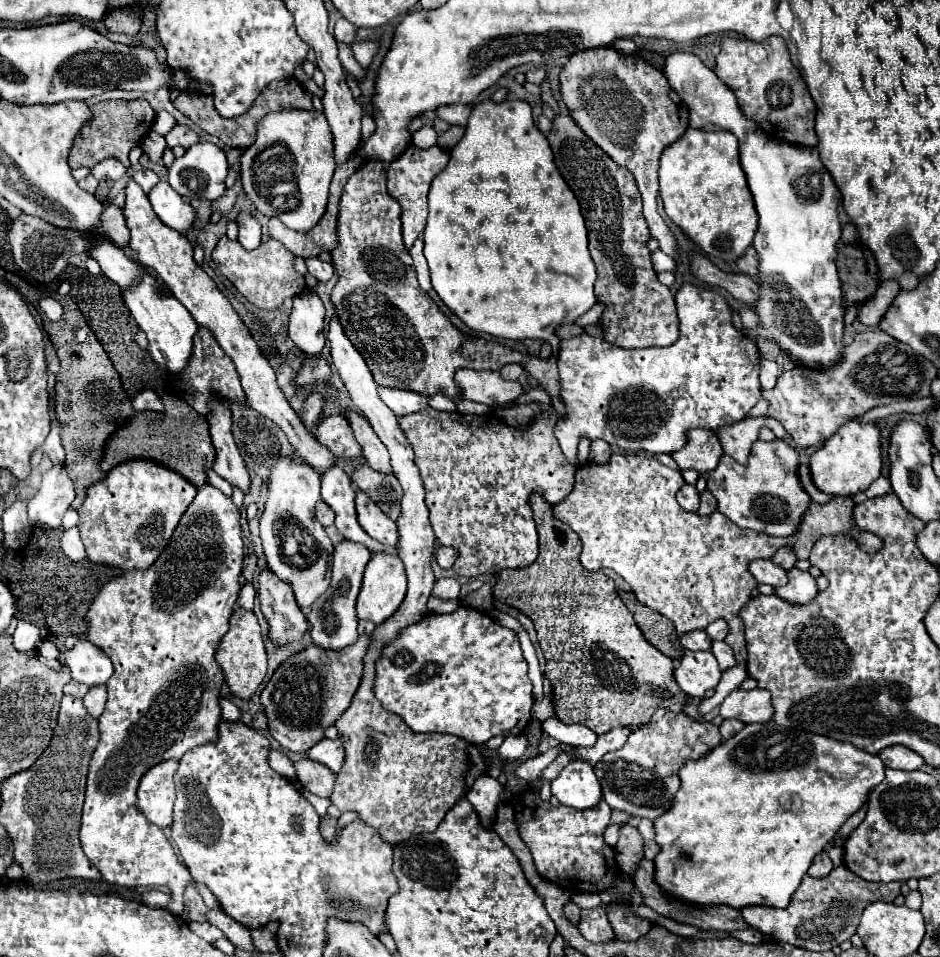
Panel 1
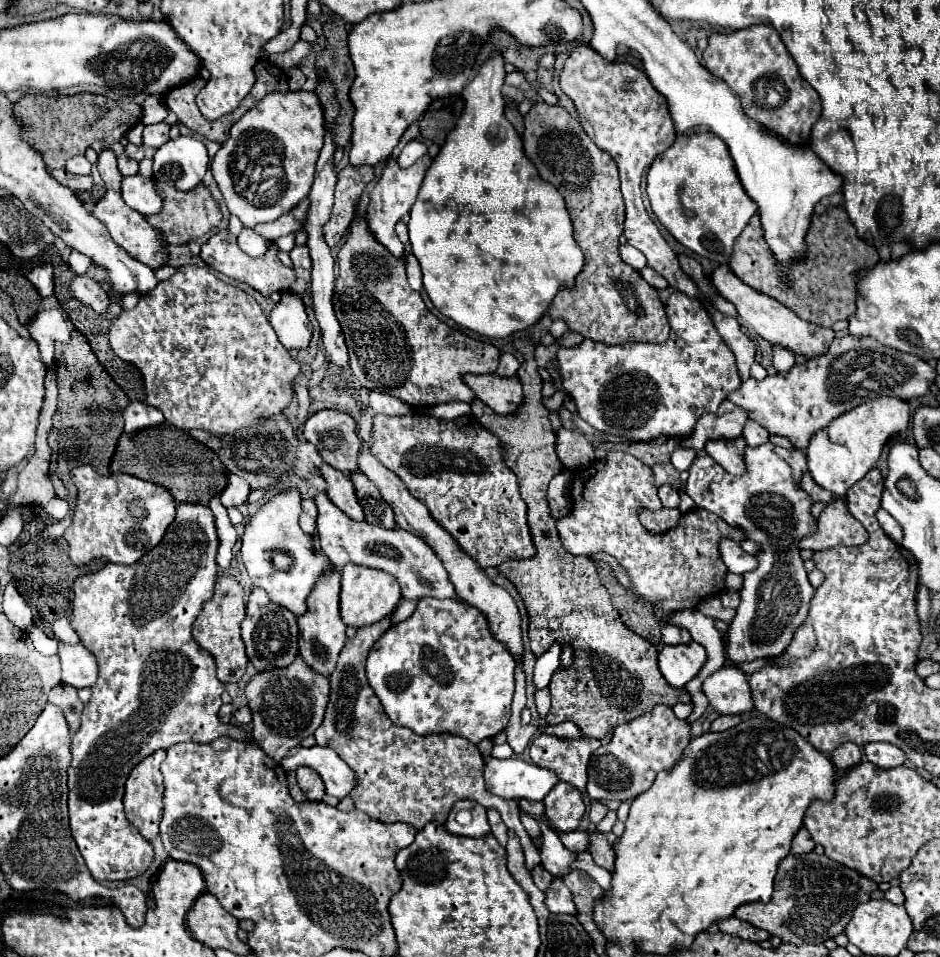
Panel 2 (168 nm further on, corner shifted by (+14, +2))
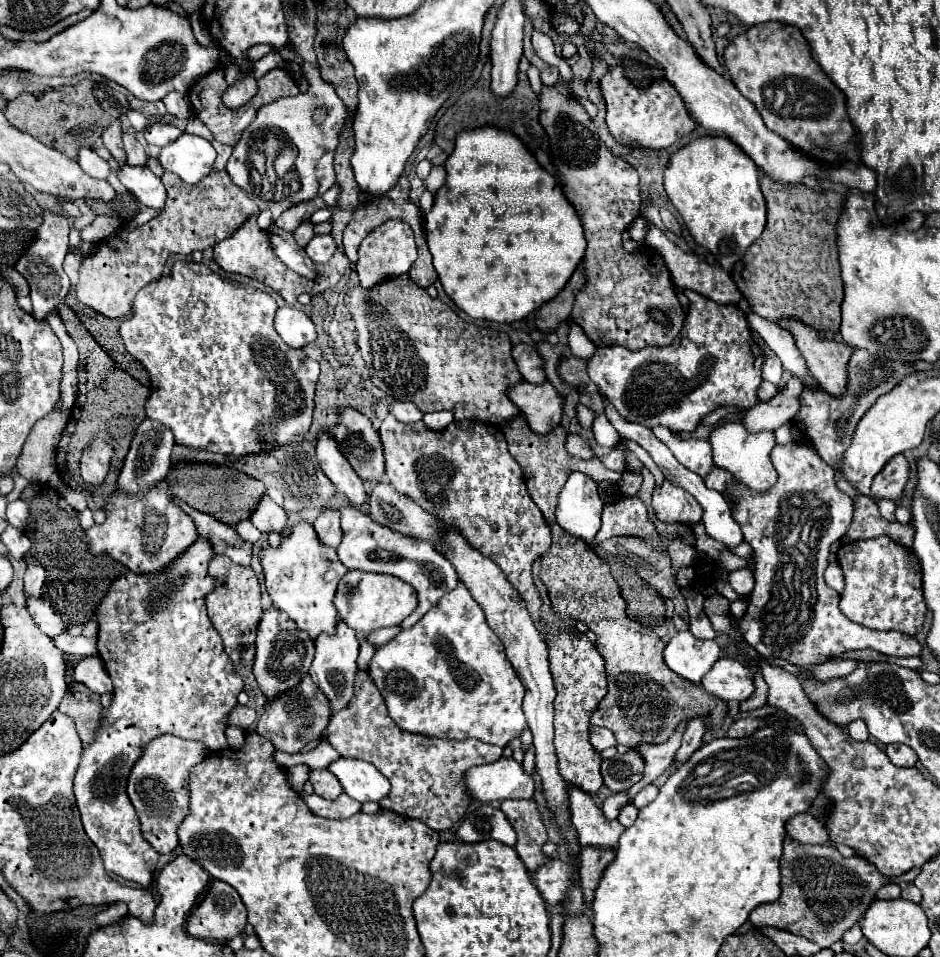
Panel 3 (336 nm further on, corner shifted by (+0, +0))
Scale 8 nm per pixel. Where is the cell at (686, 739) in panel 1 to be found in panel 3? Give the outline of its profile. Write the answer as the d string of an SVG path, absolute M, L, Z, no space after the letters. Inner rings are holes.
M628 751L624 755L616 755L612 759L602 761L602 779L604 785L612 791L628 791L634 783L642 779L644 771L644 759L638 751Z

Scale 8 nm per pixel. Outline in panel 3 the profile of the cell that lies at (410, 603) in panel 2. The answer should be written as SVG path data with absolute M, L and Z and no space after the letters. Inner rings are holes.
M388 627L388 629L376 629L366 635L366 641L370 641L374 647L384 645L388 639L394 639L400 633L400 627Z

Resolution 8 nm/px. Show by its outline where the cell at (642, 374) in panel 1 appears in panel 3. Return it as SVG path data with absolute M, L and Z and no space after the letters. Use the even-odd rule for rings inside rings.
M684 289L684 295L690 299L688 317L680 335L670 345L646 347L642 351L628 351L620 345L608 345L596 349L594 357L588 361L588 375L596 383L598 391L608 397L618 413L630 423L640 423L648 429L664 425L674 433L690 433L716 407L750 409L758 403L756 389L762 383L760 367L764 359L752 331L748 329L742 309L738 305L720 305L692 289Z

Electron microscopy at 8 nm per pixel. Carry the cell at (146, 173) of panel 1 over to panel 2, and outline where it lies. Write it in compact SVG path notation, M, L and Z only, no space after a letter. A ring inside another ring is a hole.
M120 155L118 157L118 169L124 177L130 177L130 175L136 175L138 173L138 161L126 157L126 155Z

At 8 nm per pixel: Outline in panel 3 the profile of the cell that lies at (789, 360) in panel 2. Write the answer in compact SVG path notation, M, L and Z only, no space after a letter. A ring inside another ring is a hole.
M792 377L782 391L772 397L772 401L758 403L752 409L742 415L742 423L748 431L772 431L778 429L784 423L790 423L792 417L800 411L800 393L804 391L804 385L800 379Z

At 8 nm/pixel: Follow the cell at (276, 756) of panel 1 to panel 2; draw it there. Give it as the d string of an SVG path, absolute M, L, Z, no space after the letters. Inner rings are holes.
M178 503L178 513L176 513L176 519L174 523L166 529L166 535L164 539L152 549L148 551L142 559L138 559L134 565L116 565L116 563L108 563L104 569L96 571L96 573L90 573L90 575L84 575L80 579L74 581L72 585L72 591L74 591L74 607L72 607L72 617L70 617L70 625L72 629L78 633L80 641L84 647L88 647L96 661L98 661L98 667L100 667L100 673L98 673L98 681L96 685L92 687L92 697L90 697L90 703L84 707L84 713L82 713L82 725L78 729L78 733L72 737L72 761L70 761L70 767L68 767L68 809L70 809L70 829L72 829L72 837L92 873L92 877L96 881L126 881L126 879L134 879L134 877L140 877L148 867L150 863L154 861L154 847L150 841L142 839L140 831L126 819L126 813L124 813L124 805L122 805L122 797L124 797L124 783L130 775L130 771L142 761L146 759L150 753L158 751L158 749L168 749L170 745L174 743L182 743L182 741L190 741L190 743L212 743L214 739L222 737L222 735L228 735L236 741L242 741L242 743L248 743L252 745L254 743L254 737L250 737L250 733L246 733L244 729L236 727L236 725L224 725L220 719L218 719L218 709L222 705L222 691L224 691L224 685L218 681L216 677L216 665L214 665L214 659L202 651L194 637L192 637L192 623L194 619L200 615L202 611L202 603L206 603L206 599L210 599L210 595L214 593L214 583L218 579L218 565L216 565L216 551L218 551L218 535L216 535L216 525L214 525L214 515L210 511L210 507L202 507L202 503ZM90 705L96 707L96 713L90 713Z

